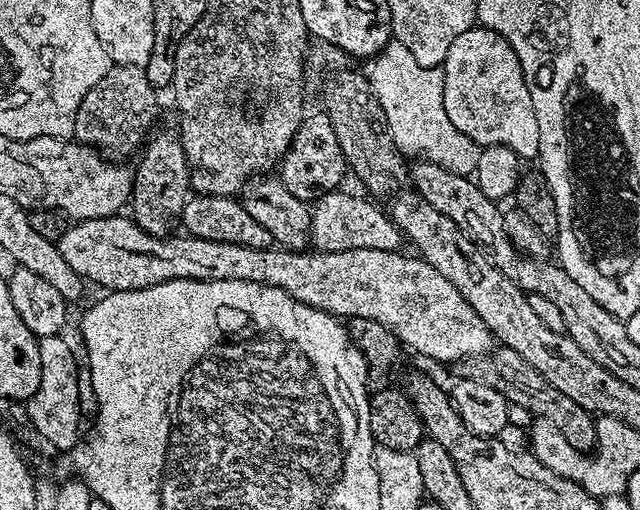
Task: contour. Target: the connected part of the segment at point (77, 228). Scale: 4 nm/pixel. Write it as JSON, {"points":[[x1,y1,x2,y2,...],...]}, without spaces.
{"points":[[127,215,102,217,101,219,85,219,68,224,67,230,58,239,61,255,65,255,65,263,77,271,77,275,91,281,95,285,104,285,104,290,120,293,130,289,148,289,157,283,189,279,190,281,216,281,217,279,237,279,245,283,261,283,269,287,277,287,293,299,297,299,311,307,331,313,340,319,360,317,373,319,395,332,400,346,412,349,431,361,459,361,462,357,479,357,490,354,493,349,493,338,489,327,469,307,465,295,437,271,429,262,418,255,406,257,403,251,381,251,369,247,357,247,349,251,300,251,272,247,254,249,241,247,237,243,224,241,206,241,190,235,172,235,154,237,149,235,136,221]]}

